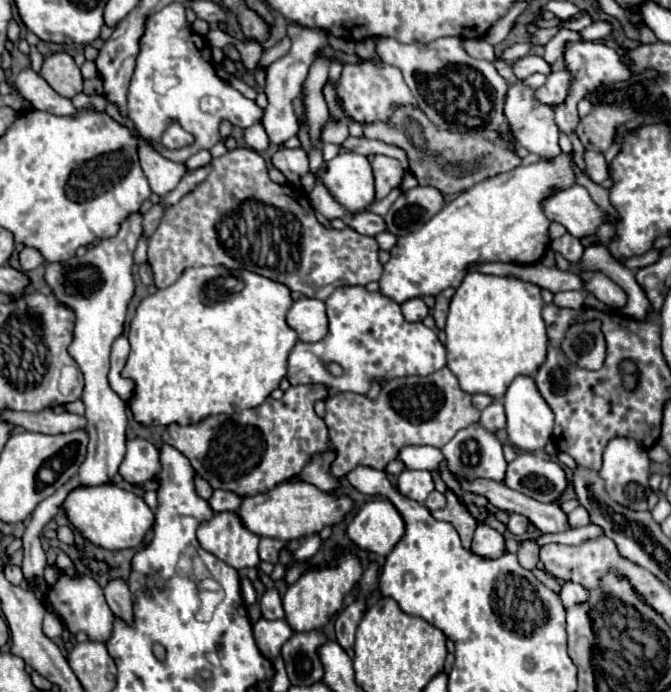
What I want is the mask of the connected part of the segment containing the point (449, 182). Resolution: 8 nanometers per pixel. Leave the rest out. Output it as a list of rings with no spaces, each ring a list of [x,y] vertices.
[[[411,104],[397,106],[387,122],[365,122],[363,136],[403,148],[409,156],[409,170],[415,174],[419,184],[435,186],[443,194],[469,190],[473,184],[493,178],[501,172],[509,172],[521,162],[507,144],[501,144],[501,140],[497,140],[497,132],[441,132],[433,128],[433,122],[427,120],[427,116],[419,108]]]

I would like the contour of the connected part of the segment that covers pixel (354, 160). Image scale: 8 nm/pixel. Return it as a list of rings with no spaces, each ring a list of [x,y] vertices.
[[[339,152],[333,160],[323,162],[323,166],[317,170],[317,174],[309,172],[301,178],[301,186],[305,192],[311,192],[315,188],[315,178],[321,178],[323,186],[329,190],[329,194],[347,210],[347,216],[355,216],[359,212],[363,212],[369,204],[375,202],[375,184],[373,184],[373,172],[371,172],[371,164],[365,156],[357,154],[357,152]]]

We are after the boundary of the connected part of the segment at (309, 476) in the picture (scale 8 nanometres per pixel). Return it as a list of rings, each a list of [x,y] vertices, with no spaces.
[[[329,446],[329,450],[313,454],[311,460],[303,466],[303,470],[289,478],[289,482],[307,482],[317,486],[319,490],[327,492],[327,494],[335,494],[339,490],[339,480],[331,474],[331,464],[337,458],[337,450],[333,446]]]

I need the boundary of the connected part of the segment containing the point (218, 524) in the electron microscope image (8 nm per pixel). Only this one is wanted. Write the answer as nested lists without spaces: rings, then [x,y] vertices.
[[[219,512],[213,520],[201,524],[197,540],[203,550],[215,554],[235,570],[259,564],[259,536],[251,534],[235,512]]]

